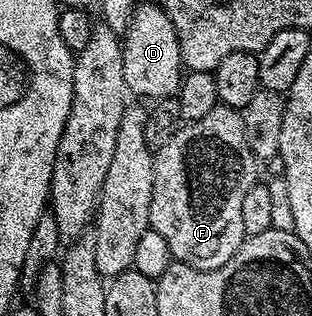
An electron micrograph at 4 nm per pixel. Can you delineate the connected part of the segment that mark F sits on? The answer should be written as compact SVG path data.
M223 104L214 107L205 117L192 120L178 131L160 151L154 152L153 197L149 201L150 230L161 233L169 245L169 253L176 263L184 263L193 269L217 269L237 253L243 244L241 205L245 193L257 182L257 160L245 141L242 114Z

